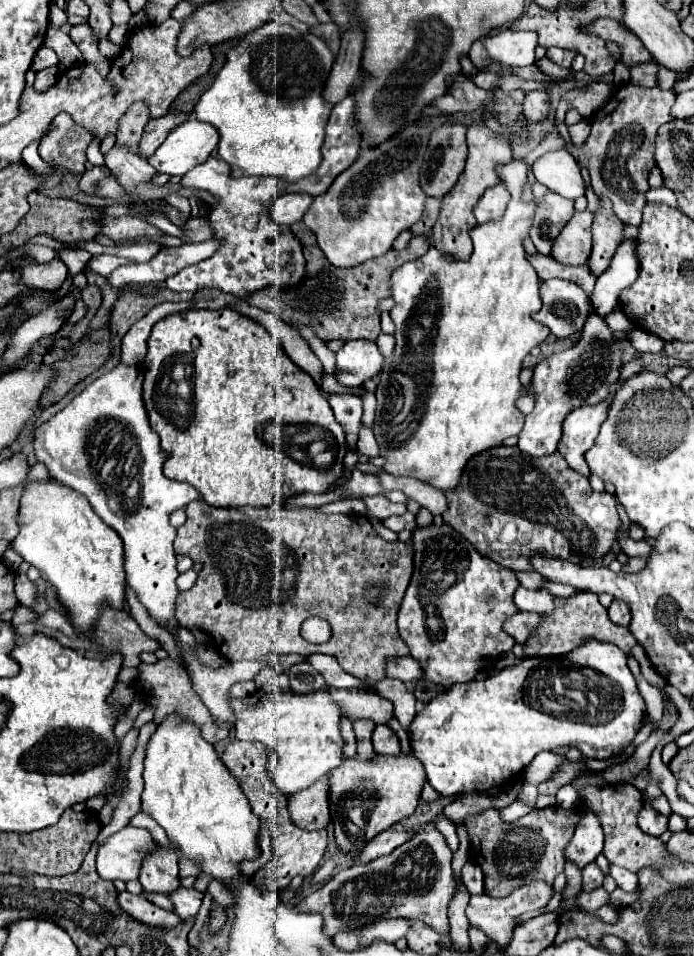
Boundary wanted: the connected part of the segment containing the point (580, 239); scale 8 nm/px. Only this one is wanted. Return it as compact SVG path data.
M576 211L562 229L562 233L558 235L552 257L556 257L560 263L566 265L586 263L592 253L592 223L594 213Z

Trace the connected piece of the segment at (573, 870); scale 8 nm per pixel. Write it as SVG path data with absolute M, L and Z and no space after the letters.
M568 861L568 863L566 863L564 873L566 873L566 879L568 879L568 889L564 891L564 899L566 899L566 897L572 897L574 893L578 893L582 873L580 873L580 869L578 869L578 867L576 867L572 861Z

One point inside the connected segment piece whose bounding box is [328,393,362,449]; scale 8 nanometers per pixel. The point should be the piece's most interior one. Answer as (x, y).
(348, 409)

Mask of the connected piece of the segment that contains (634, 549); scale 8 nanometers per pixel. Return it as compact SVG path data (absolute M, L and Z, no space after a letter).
M620 525L618 529L618 541L620 541L620 547L622 551L628 555L628 557L642 557L642 559L650 559L650 545L646 541L630 541L630 539L622 539L622 531L624 527Z

